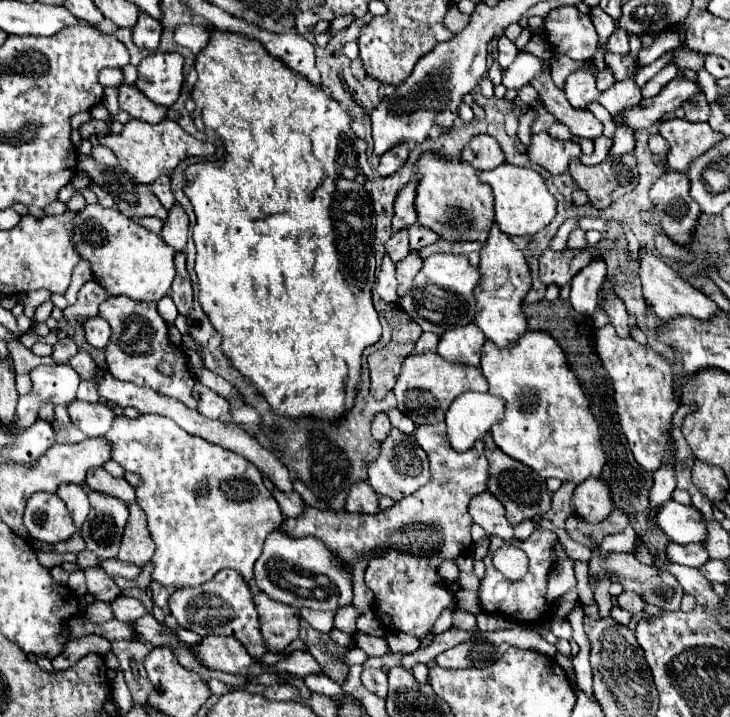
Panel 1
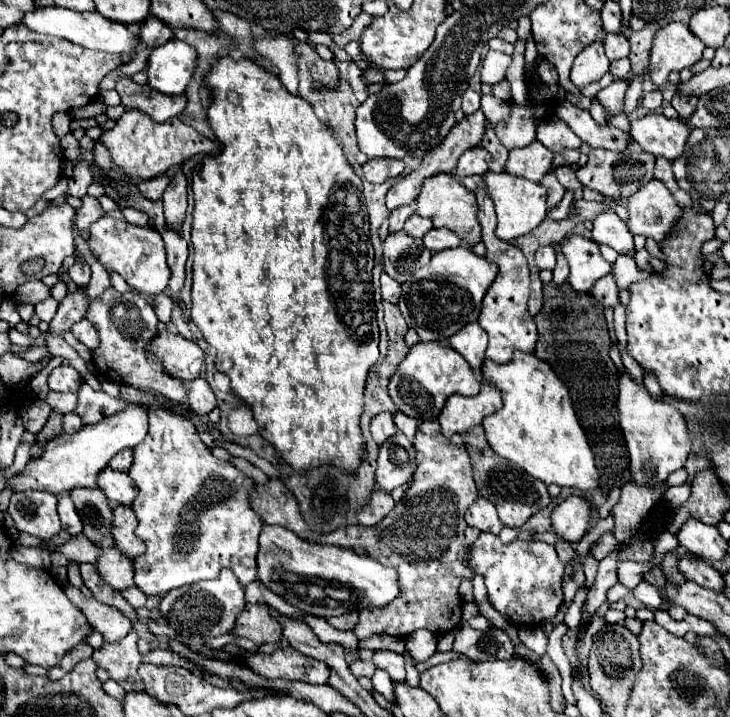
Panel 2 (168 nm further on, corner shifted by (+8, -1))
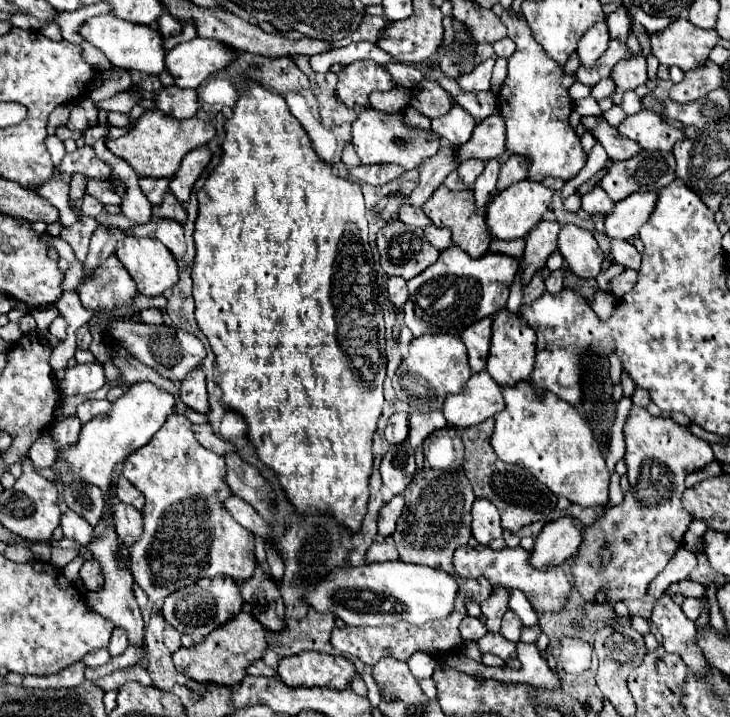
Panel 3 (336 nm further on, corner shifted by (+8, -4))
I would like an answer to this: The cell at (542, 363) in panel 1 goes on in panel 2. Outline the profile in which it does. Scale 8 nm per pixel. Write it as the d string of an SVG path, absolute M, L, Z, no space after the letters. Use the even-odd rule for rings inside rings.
M515 352L513 360L507 364L485 360L483 378L495 382L503 394L501 412L483 420L487 442L501 458L507 458L545 484L567 486L579 492L599 488L599 470L573 410L569 390L547 362L533 354Z

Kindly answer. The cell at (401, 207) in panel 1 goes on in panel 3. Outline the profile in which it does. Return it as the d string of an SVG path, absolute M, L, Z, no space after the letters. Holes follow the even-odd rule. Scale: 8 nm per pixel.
M491 115L475 125L471 139L455 147L457 163L463 163L471 157L489 161L497 159L505 151L505 123L503 117Z

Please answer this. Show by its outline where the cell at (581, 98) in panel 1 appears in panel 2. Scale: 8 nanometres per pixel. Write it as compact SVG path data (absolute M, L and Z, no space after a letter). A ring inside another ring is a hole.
M591 42L579 58L575 58L573 68L571 68L571 82L577 88L583 88L595 80L599 80L605 72L609 70L609 60L603 52L603 42Z

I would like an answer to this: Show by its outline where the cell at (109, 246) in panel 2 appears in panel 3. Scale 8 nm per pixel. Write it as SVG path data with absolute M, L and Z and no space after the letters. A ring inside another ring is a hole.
M123 233L123 237L117 241L115 257L119 257L119 261L125 265L127 273L137 283L137 289L139 289L141 295L149 295L149 297L163 295L165 289L171 289L179 281L179 277L177 277L177 261L169 253L169 249L157 239Z

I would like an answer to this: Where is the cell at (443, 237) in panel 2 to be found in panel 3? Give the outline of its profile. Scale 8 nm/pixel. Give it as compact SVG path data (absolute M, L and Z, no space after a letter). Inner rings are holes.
M429 225L429 227L425 229L425 237L427 237L427 241L429 241L433 247L437 247L439 251L443 251L443 249L447 249L447 247L453 245L449 229L441 229L441 227Z

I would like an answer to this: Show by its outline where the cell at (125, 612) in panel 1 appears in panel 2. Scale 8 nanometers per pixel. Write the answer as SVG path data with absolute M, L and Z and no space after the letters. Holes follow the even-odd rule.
M67 584L65 594L85 614L85 618L93 624L93 628L103 634L105 642L117 642L117 640L125 638L129 634L129 630L133 628L131 620L127 616L123 616L117 608L101 604L93 596L91 598L83 596L77 586Z

